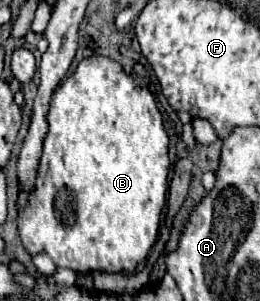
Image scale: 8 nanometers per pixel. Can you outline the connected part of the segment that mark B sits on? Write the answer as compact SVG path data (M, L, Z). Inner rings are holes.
M92 55L92 57L82 59L76 67L76 71L58 85L58 89L52 95L46 119L48 119L48 133L44 137L44 147L42 147L42 155L40 155L40 163L38 163L38 171L36 171L34 189L18 195L18 235L22 239L24 249L30 255L46 253L52 257L52 261L58 267L68 267L76 273L96 273L96 271L132 273L138 267L138 263L146 259L150 247L154 245L154 241L158 237L160 211L166 203L166 191L168 191L168 169L170 169L168 135L164 131L162 117L160 117L160 111L156 107L152 93L146 87L138 87L136 81L124 73L124 69L118 61L104 57L104 55Z

